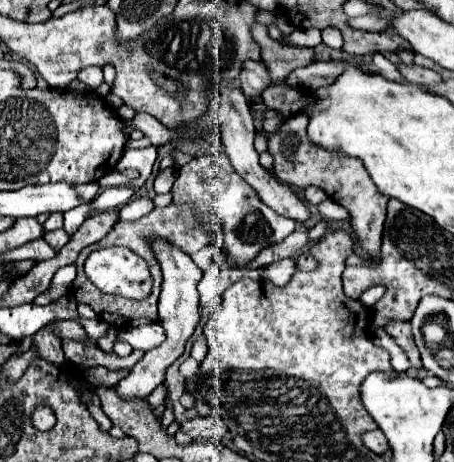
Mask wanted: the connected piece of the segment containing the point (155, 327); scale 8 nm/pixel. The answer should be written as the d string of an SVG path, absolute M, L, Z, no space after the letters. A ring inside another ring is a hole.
M148 323L148 325L140 325L140 327L132 327L126 331L118 331L116 339L124 341L128 345L132 345L132 349L142 349L142 351L150 351L154 347L158 347L164 341L164 327L160 323Z

